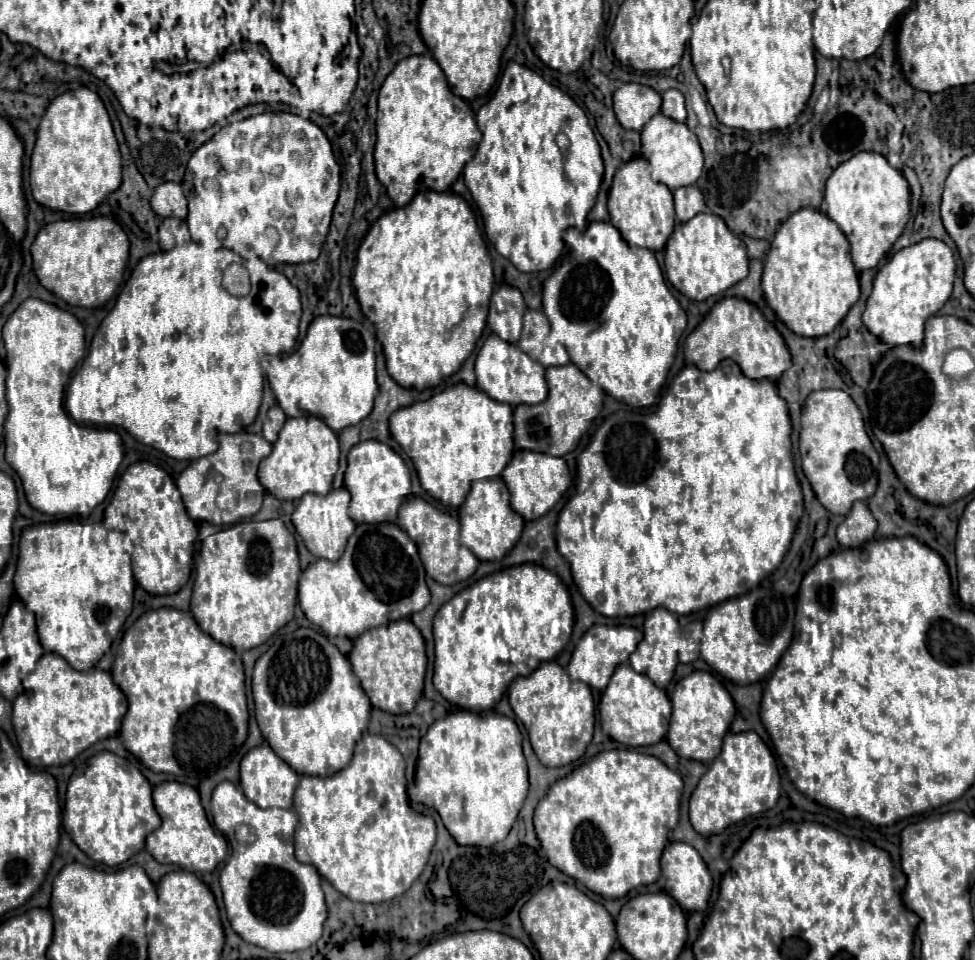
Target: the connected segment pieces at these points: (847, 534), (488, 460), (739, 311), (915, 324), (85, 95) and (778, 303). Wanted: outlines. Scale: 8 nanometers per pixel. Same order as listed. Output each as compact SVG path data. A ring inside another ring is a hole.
M856 501L852 511L846 515L844 523L838 525L836 539L842 547L856 547L876 535L876 519L864 501Z
M456 383L436 393L428 401L416 401L408 407L400 407L390 417L390 433L400 443L404 453L412 459L422 489L450 507L460 507L464 503L464 497L474 481L500 475L514 453L512 431L512 407L508 403L494 401L478 387L470 387L466 383Z
M724 297L710 309L700 325L686 337L684 357L700 371L712 371L720 361L732 359L748 379L766 377L770 381L778 381L780 375L792 365L792 357L782 335L764 319L754 303L738 297Z
M922 239L896 251L878 269L872 295L862 315L864 325L884 343L920 347L920 343L924 343L924 323L948 301L954 275L956 263L952 249L940 239Z
M88 87L66 91L46 107L30 163L30 187L40 205L64 213L90 213L122 181L120 149L102 99Z
M798 209L792 213L776 231L770 251L764 259L764 273L762 273L762 291L768 305L776 311L776 315L786 323L790 331L804 337L820 337L830 331L844 319L848 309L860 297L858 285L858 271L850 259L850 245L842 229L822 211L818 209Z

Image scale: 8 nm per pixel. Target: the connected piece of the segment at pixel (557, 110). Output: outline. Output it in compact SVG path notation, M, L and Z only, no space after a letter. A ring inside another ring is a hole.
M508 61L492 99L480 107L476 121L482 131L482 141L476 155L464 167L464 181L484 219L486 237L494 243L496 251L510 259L520 271L542 271L552 267L562 255L564 233L570 229L582 231L586 227L586 215L594 207L604 175L600 145L588 125L586 113L570 95L546 83L532 69L516 61ZM560 131L570 139L566 159L554 143L554 137Z

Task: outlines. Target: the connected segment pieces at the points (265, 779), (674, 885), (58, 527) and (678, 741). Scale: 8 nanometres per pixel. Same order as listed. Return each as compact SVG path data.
M262 743L262 745L250 749L240 761L240 787L242 787L244 795L262 809L266 809L266 807L290 809L298 779L300 779L300 775L288 763L284 763L272 751L272 747L268 747L268 743Z
M672 841L666 845L664 855L660 859L660 867L662 867L662 875L666 879L664 889L668 891L668 895L672 895L680 907L684 907L684 911L694 913L694 911L704 911L708 905L708 897L712 891L712 877L710 871L704 863L704 859L700 857L700 853L682 841Z
M60 519L30 525L22 531L14 587L26 609L36 615L44 651L64 657L76 671L86 671L98 663L130 615L135 590L142 588L132 575L134 551L136 547L124 531L112 531L102 523L84 525L70 519Z
M694 671L680 679L672 693L672 719L666 741L684 759L712 763L722 749L722 739L734 719L734 701L724 685L708 671Z

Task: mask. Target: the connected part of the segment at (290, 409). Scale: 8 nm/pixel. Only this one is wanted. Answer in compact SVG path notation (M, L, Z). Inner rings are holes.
M320 315L316 317L304 341L292 355L278 355L270 357L266 363L266 375L270 381L270 387L280 403L284 407L284 413L288 417L296 415L316 415L332 427L332 431L340 431L344 427L360 423L364 417L370 415L374 397L378 395L378 381L376 381L376 355L374 355L374 335L358 321L348 317L334 317L334 315Z

